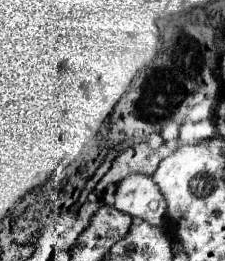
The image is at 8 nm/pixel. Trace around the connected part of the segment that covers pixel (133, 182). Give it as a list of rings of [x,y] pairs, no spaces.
[[[142,174],[126,176],[116,188],[114,206],[130,214],[134,220],[144,220],[150,222],[152,226],[168,224],[166,198],[162,196],[152,176],[142,176]]]

